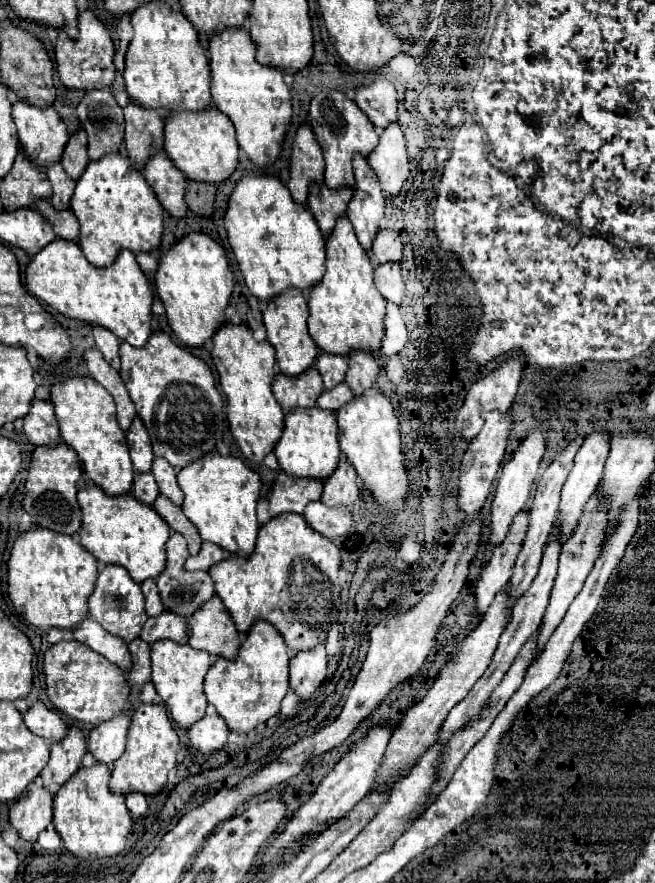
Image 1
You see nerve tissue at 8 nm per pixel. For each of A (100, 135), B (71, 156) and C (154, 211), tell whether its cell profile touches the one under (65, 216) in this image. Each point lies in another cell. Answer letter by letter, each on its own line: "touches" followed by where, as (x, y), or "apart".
A: apart
B: apart
C: touches (78, 222)

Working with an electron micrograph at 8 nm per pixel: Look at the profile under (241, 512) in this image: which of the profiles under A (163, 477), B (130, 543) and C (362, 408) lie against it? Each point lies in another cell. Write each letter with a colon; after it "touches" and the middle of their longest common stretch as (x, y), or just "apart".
A: touches (180, 488)
B: apart
C: apart

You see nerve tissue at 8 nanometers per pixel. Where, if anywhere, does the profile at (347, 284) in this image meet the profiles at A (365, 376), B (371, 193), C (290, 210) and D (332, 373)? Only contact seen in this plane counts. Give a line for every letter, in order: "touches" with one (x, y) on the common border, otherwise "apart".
A: touches (359, 349)
B: touches (355, 233)
C: touches (324, 265)
D: touches (333, 353)

